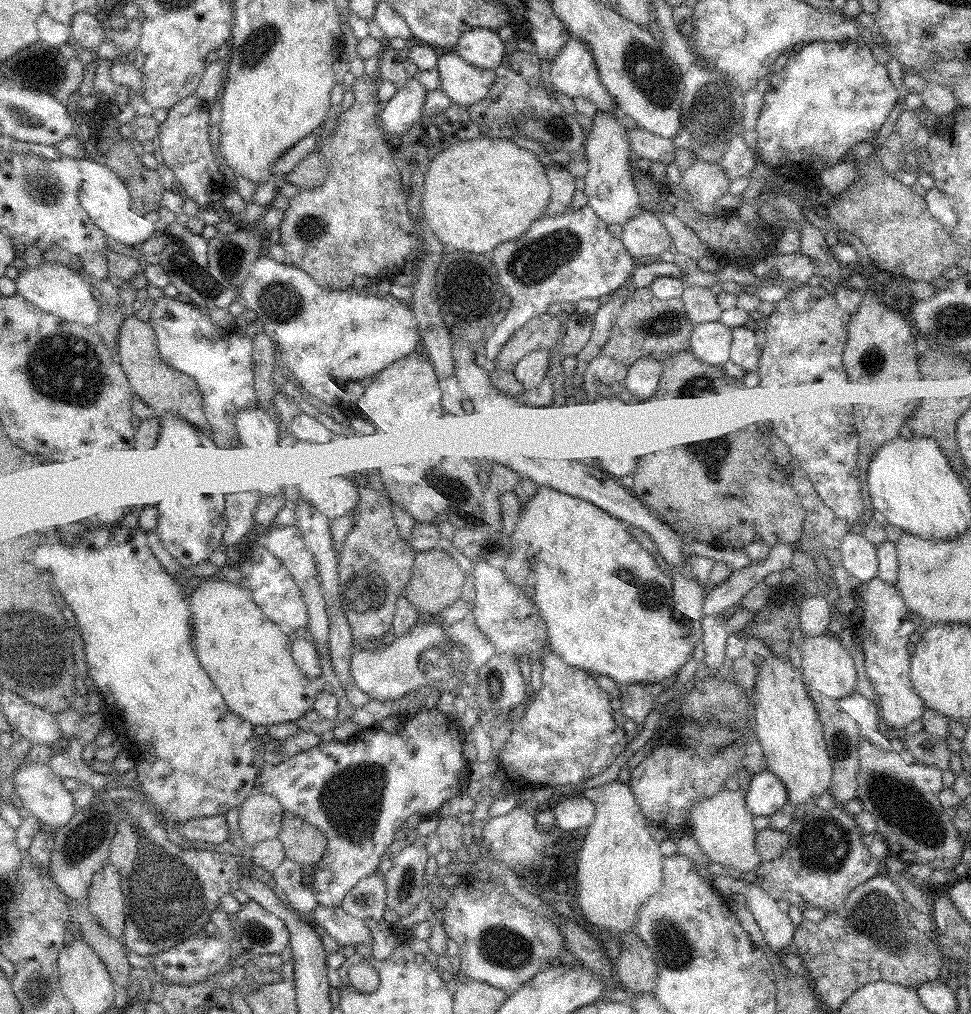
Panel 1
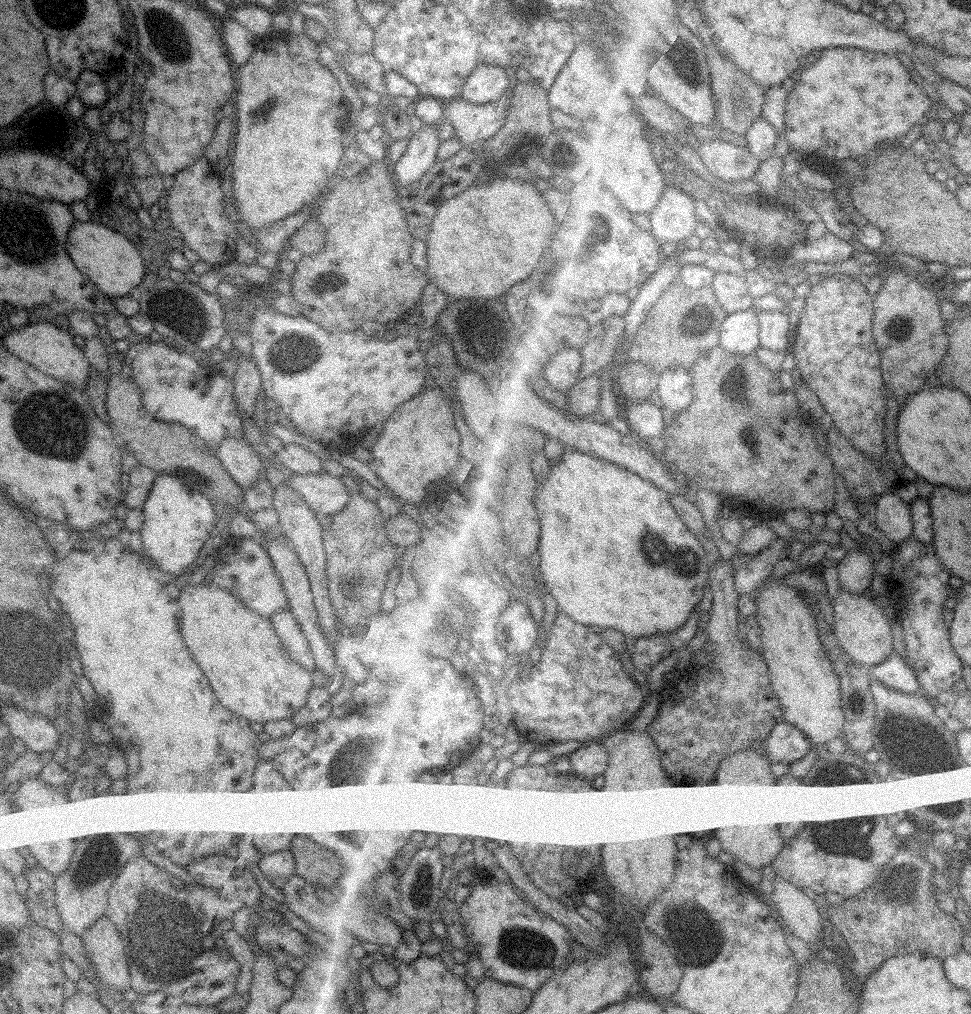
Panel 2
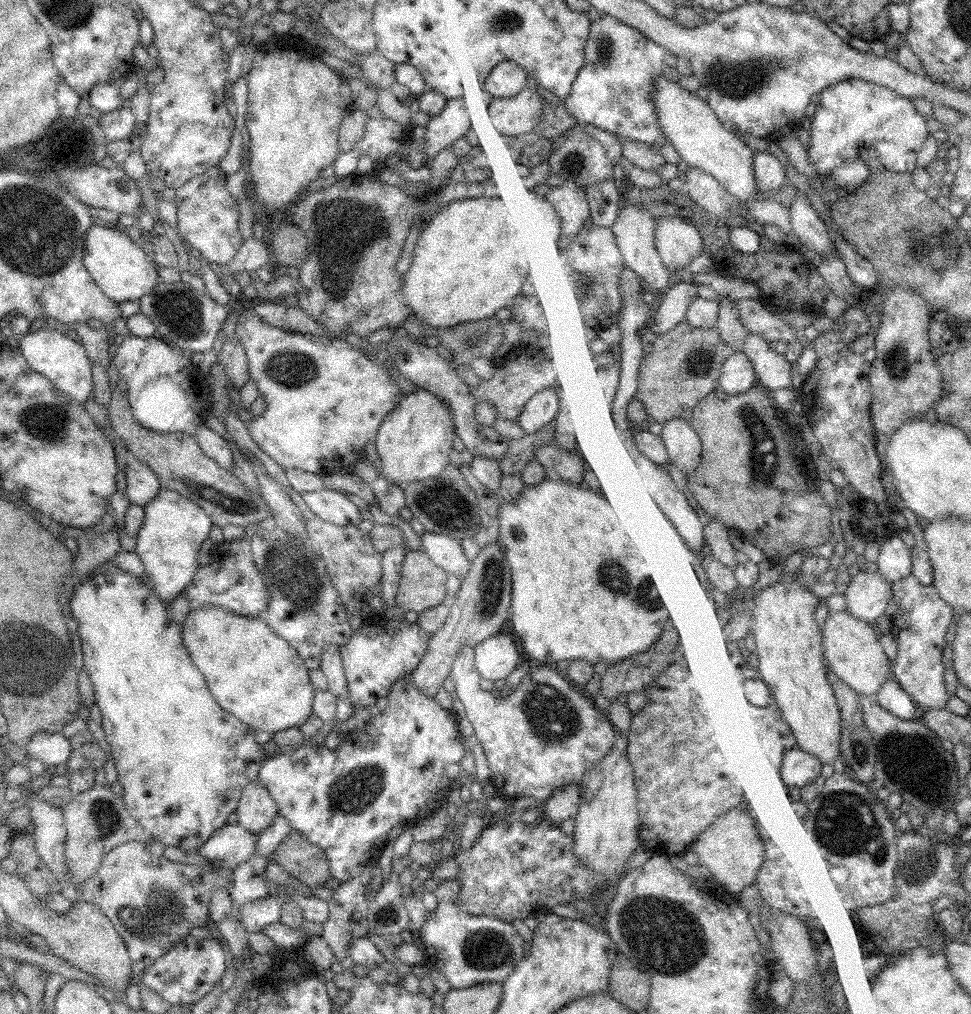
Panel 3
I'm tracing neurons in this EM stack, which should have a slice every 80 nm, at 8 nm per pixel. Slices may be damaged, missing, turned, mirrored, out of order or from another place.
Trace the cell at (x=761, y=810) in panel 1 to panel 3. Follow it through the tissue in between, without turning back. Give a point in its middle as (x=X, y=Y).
(x=798, y=769)

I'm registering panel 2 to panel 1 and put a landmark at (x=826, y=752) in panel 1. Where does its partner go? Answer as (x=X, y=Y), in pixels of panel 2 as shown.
(x=840, y=703)

